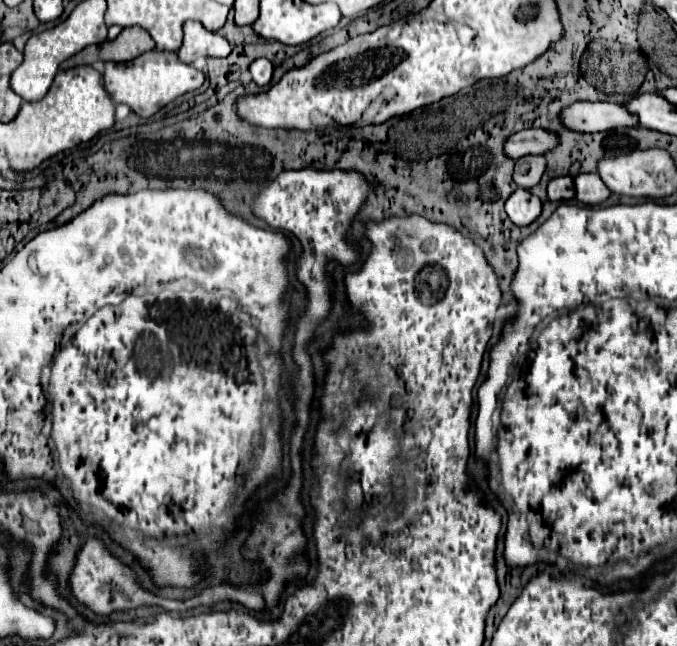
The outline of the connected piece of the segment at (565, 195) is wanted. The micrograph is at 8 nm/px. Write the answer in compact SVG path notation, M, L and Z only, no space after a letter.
M556 177L548 183L548 199L550 201L568 201L572 197L574 197L572 177Z

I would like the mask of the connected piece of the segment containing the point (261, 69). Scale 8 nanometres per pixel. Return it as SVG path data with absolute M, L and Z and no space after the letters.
M256 59L250 65L250 73L252 73L252 79L258 87L266 87L272 79L272 63L268 59Z

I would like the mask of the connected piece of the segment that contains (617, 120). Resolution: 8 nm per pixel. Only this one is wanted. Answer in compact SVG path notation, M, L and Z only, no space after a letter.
M576 101L568 107L562 107L560 111L560 123L578 133L598 133L598 131L610 131L616 127L628 127L636 125L624 109L616 103L590 103L590 101Z

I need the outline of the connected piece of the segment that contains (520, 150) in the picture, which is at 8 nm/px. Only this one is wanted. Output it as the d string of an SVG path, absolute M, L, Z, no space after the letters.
M526 129L514 133L504 143L504 155L508 159L518 159L524 155L542 155L556 145L556 137L544 129Z

